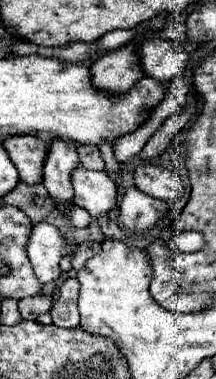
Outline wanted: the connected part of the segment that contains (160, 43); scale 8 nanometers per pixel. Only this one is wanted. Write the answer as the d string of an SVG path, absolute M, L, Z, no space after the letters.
M146 39L140 43L138 51L144 73L158 79L160 83L168 83L176 75L184 73L190 59L184 43L172 39Z

